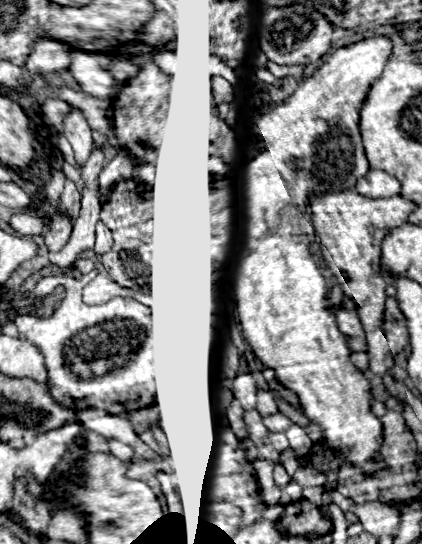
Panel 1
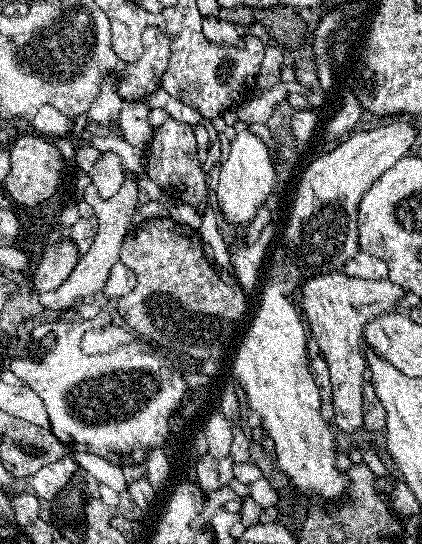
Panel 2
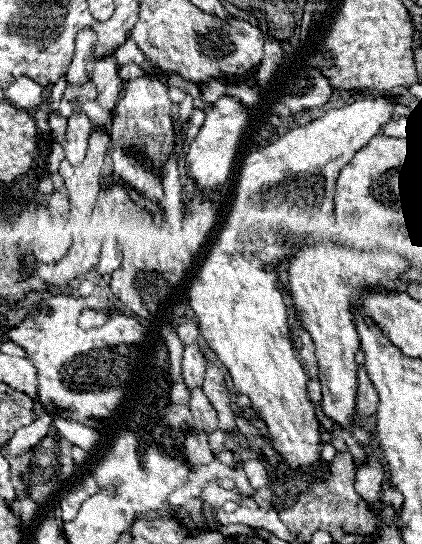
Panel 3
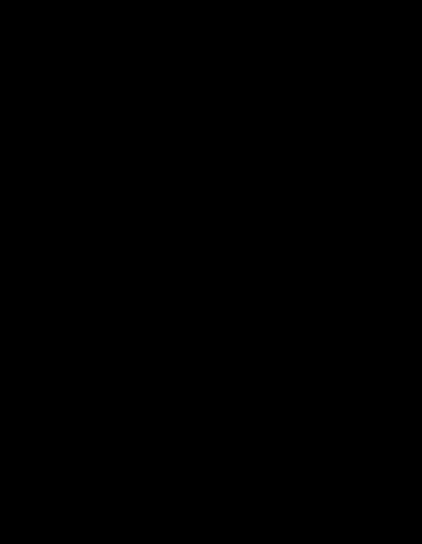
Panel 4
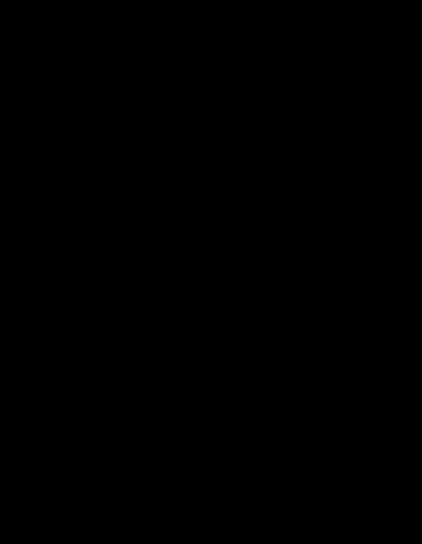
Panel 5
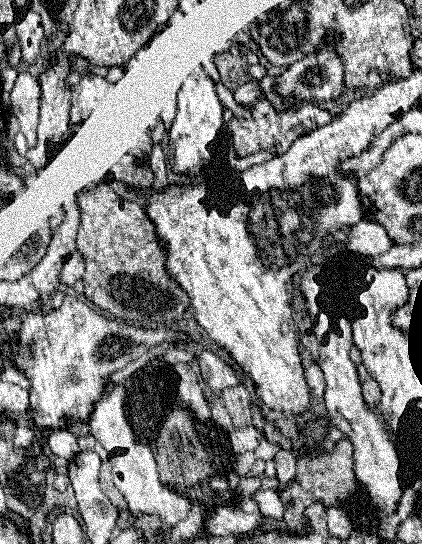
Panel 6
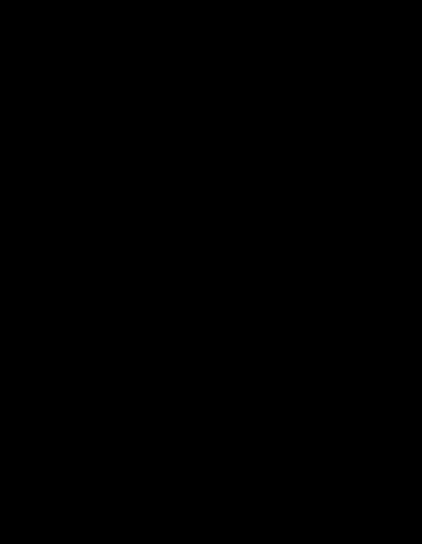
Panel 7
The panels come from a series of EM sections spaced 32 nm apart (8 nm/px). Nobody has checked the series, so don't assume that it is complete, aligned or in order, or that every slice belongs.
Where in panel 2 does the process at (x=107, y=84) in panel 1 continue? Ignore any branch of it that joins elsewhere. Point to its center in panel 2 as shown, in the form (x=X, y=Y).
(x=136, y=130)

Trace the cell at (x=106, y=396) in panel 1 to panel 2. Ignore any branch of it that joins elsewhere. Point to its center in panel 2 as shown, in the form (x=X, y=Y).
(x=104, y=406)

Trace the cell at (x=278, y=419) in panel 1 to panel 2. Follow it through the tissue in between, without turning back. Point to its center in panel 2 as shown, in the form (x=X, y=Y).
(x=247, y=474)

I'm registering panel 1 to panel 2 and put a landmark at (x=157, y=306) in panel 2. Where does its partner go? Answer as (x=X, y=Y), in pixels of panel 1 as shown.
(x=128, y=261)

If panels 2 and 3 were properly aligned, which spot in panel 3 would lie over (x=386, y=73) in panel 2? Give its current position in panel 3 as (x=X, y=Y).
(x=350, y=53)

